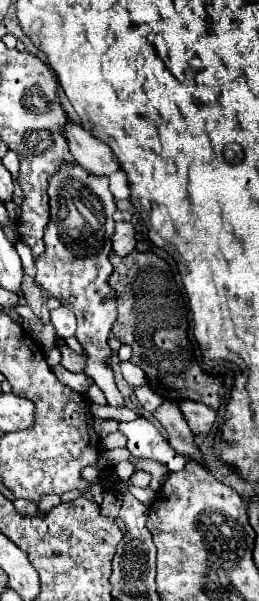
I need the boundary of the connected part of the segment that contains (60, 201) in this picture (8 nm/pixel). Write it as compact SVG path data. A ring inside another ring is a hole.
M76 163L64 167L66 169L60 169L60 173L52 177L48 187L50 223L44 233L46 251L36 259L36 283L50 295L56 295L64 307L72 309L78 319L74 337L82 343L88 357L84 373L102 389L108 405L124 407L124 399L116 389L114 375L108 369L108 357L112 355L112 349L108 347L108 335L118 317L116 293L110 287L110 275L114 269L108 259L112 249L110 235L114 233L116 203L108 191L108 177L92 177ZM72 181L82 183L76 199L72 199Z

